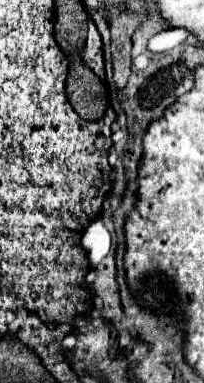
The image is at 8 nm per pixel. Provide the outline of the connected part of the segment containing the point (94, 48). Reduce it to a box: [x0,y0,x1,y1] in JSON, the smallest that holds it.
[81,18,106,81]

